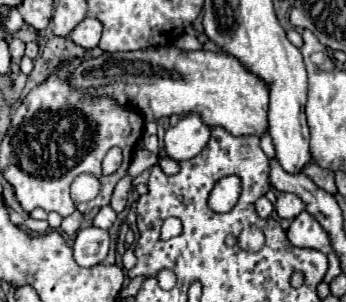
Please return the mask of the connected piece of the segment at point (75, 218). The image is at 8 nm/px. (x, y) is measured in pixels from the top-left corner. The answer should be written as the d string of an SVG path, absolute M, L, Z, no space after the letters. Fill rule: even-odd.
M74 212L72 216L66 216L66 218L62 220L60 230L62 230L64 234L68 234L68 236L74 236L74 234L80 230L82 224L84 224L84 216L82 216L80 212Z

